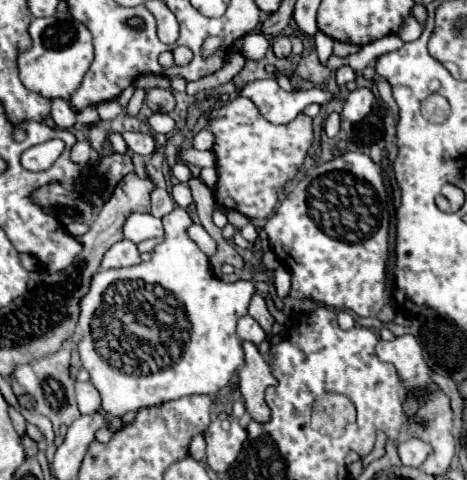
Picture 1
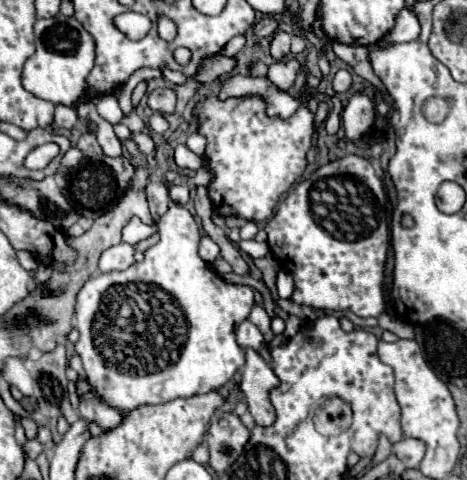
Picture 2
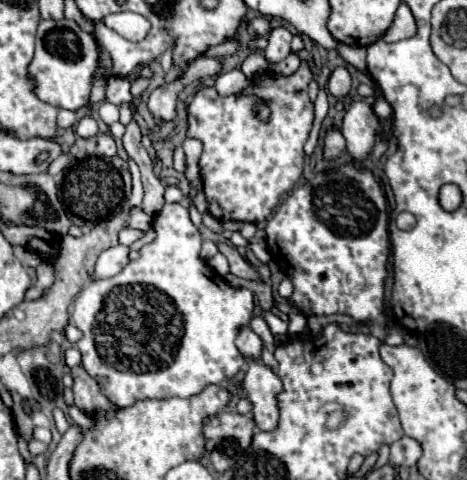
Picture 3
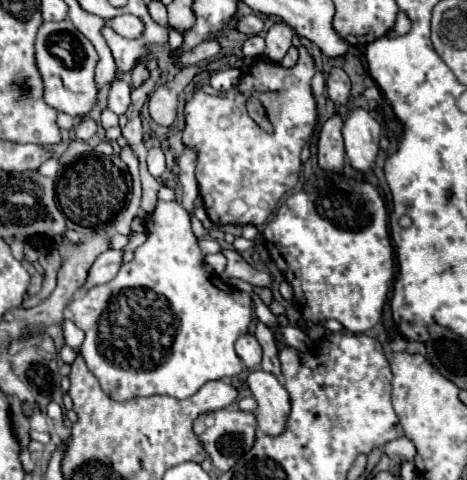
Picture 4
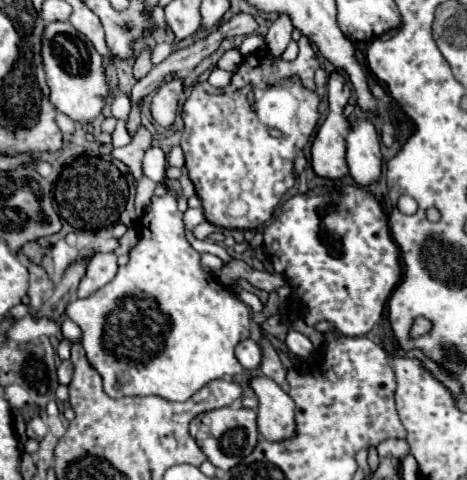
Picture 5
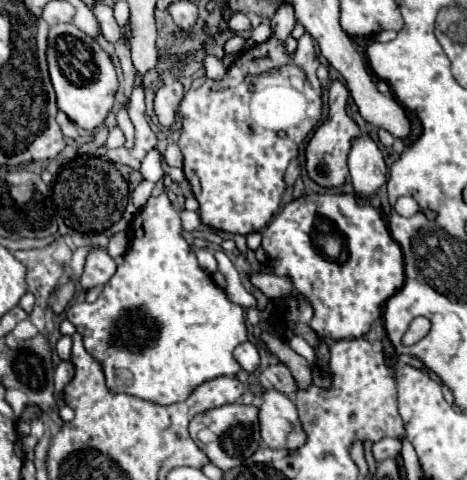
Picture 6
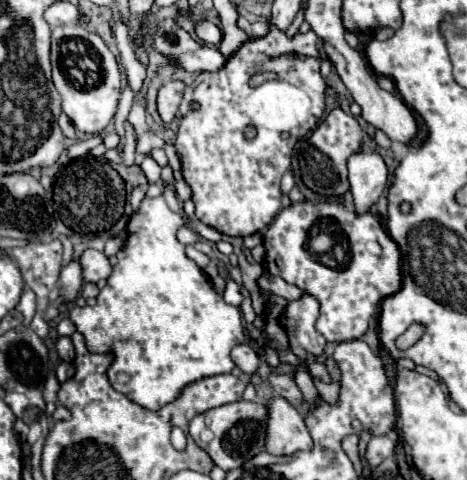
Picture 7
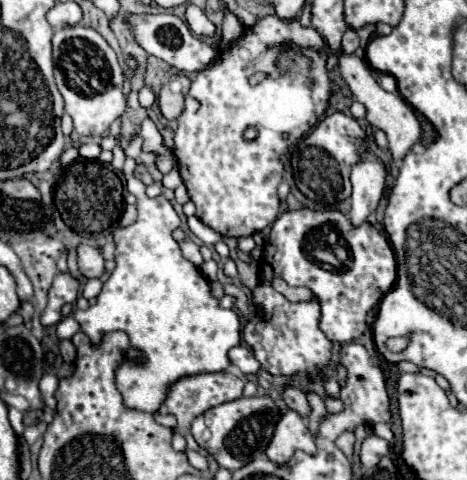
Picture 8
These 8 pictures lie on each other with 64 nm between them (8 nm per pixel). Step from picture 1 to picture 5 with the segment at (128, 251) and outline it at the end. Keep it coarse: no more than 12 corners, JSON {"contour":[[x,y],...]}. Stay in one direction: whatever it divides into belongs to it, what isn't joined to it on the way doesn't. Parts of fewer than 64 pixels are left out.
{"contour":[[94,254],[78,286],[78,298],[108,284],[118,270],[116,254]]}

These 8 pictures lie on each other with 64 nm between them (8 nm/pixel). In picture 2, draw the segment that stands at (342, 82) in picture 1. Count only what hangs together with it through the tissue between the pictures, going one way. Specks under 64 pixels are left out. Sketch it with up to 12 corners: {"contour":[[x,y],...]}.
{"contour":[[338,70],[332,88],[336,94],[348,92],[352,76],[348,70]]}

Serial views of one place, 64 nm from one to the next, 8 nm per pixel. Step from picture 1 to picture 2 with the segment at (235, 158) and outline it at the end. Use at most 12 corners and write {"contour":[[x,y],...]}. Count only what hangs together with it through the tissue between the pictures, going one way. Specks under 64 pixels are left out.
{"contour":[[194,106],[220,216],[264,222],[306,168],[314,114]]}

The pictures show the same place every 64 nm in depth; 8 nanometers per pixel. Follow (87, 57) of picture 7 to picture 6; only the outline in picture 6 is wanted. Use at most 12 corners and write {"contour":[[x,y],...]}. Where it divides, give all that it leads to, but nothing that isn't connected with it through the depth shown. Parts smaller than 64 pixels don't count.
{"contour":[[74,24],[48,36],[58,108],[102,126],[118,76],[96,38]]}

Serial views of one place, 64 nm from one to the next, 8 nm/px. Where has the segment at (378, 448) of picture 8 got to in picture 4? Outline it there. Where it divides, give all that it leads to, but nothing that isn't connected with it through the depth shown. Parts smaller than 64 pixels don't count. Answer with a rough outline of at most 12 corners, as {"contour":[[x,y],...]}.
{"contour":[[408,438],[390,440],[382,446],[398,464],[414,460],[416,448]]}

